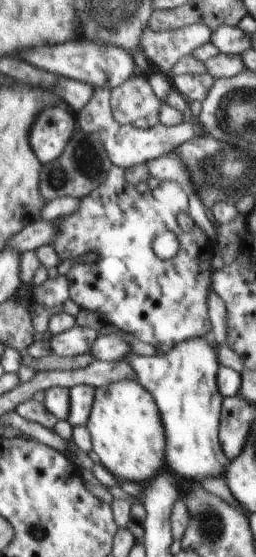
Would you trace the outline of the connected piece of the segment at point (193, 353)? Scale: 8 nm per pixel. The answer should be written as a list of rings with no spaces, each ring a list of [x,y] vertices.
[[[210,336],[187,339],[178,345],[167,348],[165,353],[152,356],[141,356],[129,353],[124,359],[136,372],[137,381],[143,385],[155,399],[166,434],[166,464],[170,466],[183,480],[201,484],[208,476],[224,476],[230,460],[223,454],[218,441],[218,426],[220,410],[224,396],[219,392],[217,373],[219,359],[217,349]]]

